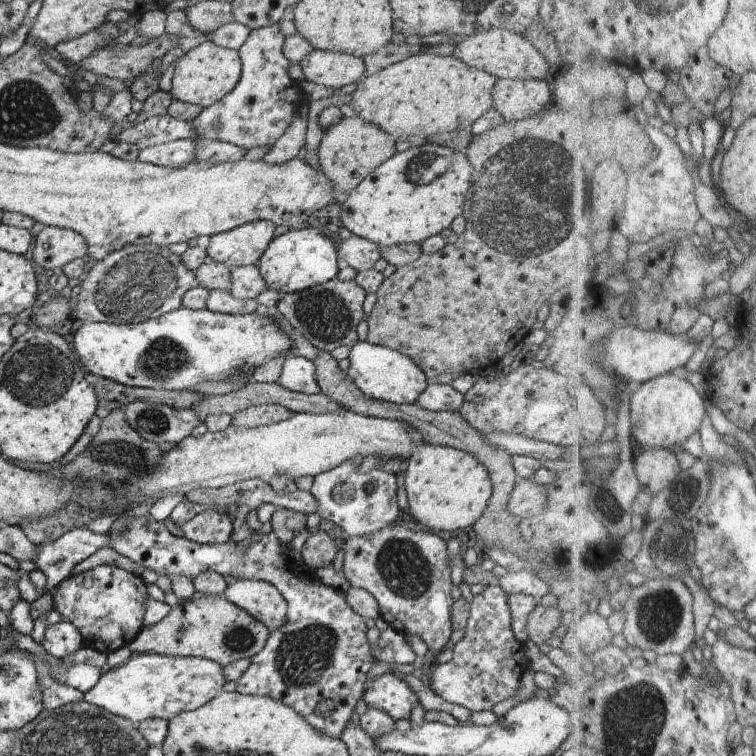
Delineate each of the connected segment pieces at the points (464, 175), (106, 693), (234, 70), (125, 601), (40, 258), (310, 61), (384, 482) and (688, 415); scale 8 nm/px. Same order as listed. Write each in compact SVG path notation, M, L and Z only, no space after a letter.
M425 143L402 152L398 151L372 174L368 174L362 184L341 203L341 224L344 224L352 235L365 238L380 247L406 243L421 244L426 238L440 234L444 228L451 226L457 216L464 214L470 178L473 178L473 168L465 153L450 147Z
M132 653L122 666L105 670L96 686L85 692L83 698L132 723L138 724L150 718L168 721L181 712L198 710L210 702L223 691L226 682L223 666L214 660Z
M211 39L192 48L187 53L178 53L175 61L170 89L171 96L178 101L198 105L202 109L218 102L218 99L224 98L226 94L234 90L240 80L242 65L239 52L218 46Z
M100 565L80 574L71 573L60 581L54 594L53 610L62 616L62 621L76 627L86 646L105 642L108 650L114 651L128 646L143 628L148 596L147 583L141 577L118 566Z
M45 225L36 238L34 264L54 270L73 260L82 258L87 252L86 240L74 230Z
M318 49L310 52L299 65L305 80L332 88L361 80L366 70L363 57Z
M356 456L324 474L314 478L312 496L318 500L318 514L323 520L334 522L349 536L360 536L382 530L384 526L402 520L398 505L398 478L382 468L370 472L360 470L362 458Z
M668 373L659 377L656 377L655 379L649 380L646 383L643 383L643 387L637 391L635 391L635 394L633 398L631 399L631 418L632 418L632 433L634 434L634 437L636 440L641 442L645 447L658 447L658 448L672 448L672 446L677 446L678 444L684 444L686 440L690 440L698 430L701 430L701 428L704 426L706 422L706 416L708 416L708 399L704 398L702 394L700 394L700 390L690 382L690 380L686 380L686 378L682 378L682 376L678 374L672 374Z

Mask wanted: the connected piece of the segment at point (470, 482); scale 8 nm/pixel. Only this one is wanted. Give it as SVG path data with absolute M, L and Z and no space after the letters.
M446 445L418 446L408 458L404 489L412 518L434 532L467 530L480 520L493 486L486 468L467 450Z

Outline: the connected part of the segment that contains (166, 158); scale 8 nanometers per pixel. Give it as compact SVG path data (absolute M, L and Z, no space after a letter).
M178 139L172 142L150 146L140 150L138 161L166 166L168 168L178 168L186 166L194 161L194 148L196 143L193 139Z

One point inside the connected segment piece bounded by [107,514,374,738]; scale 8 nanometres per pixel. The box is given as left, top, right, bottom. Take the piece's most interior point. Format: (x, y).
(317, 662)

